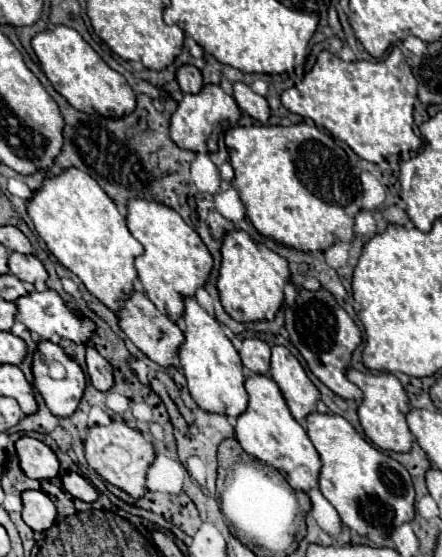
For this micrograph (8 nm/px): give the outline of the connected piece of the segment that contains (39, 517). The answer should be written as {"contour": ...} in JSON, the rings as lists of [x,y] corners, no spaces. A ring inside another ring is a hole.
{"contour":[[[26,490],[22,492],[22,518],[32,530],[48,530],[54,524],[56,518],[56,506],[50,500],[48,494],[38,492],[38,490]]]}

